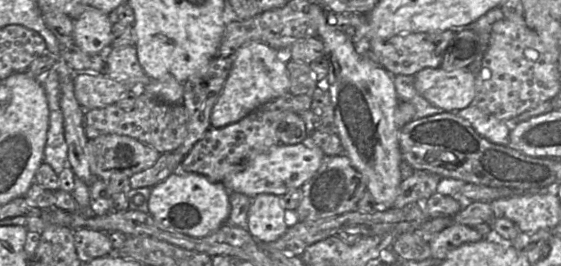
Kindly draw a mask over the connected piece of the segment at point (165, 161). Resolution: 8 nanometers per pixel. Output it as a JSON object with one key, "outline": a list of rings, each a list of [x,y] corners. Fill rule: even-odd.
{"outline":[[[174,151],[162,153],[154,165],[133,174],[129,178],[130,189],[152,188],[177,171],[184,157],[182,154]]]}

